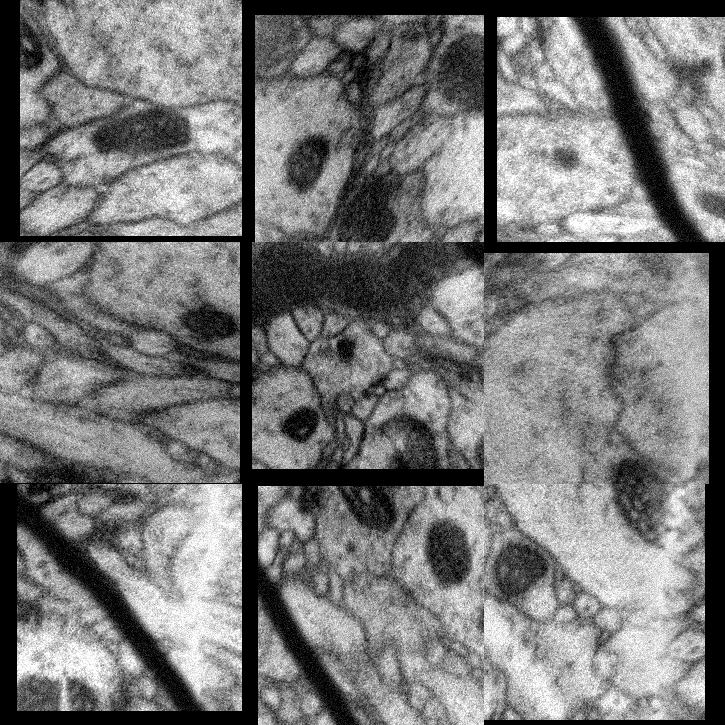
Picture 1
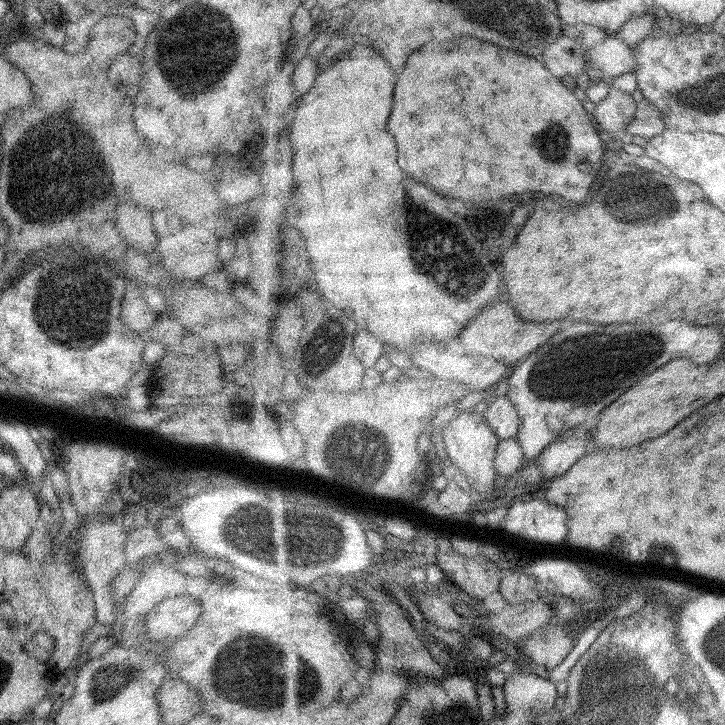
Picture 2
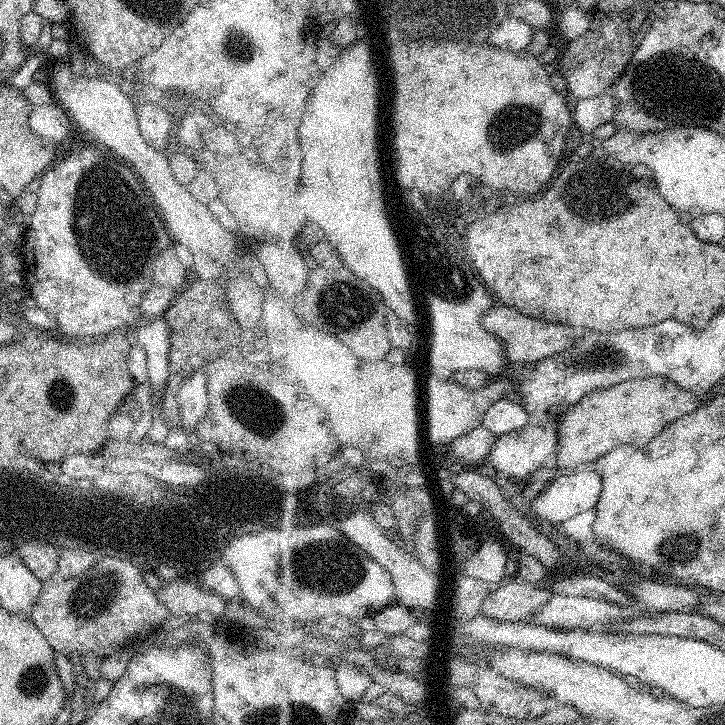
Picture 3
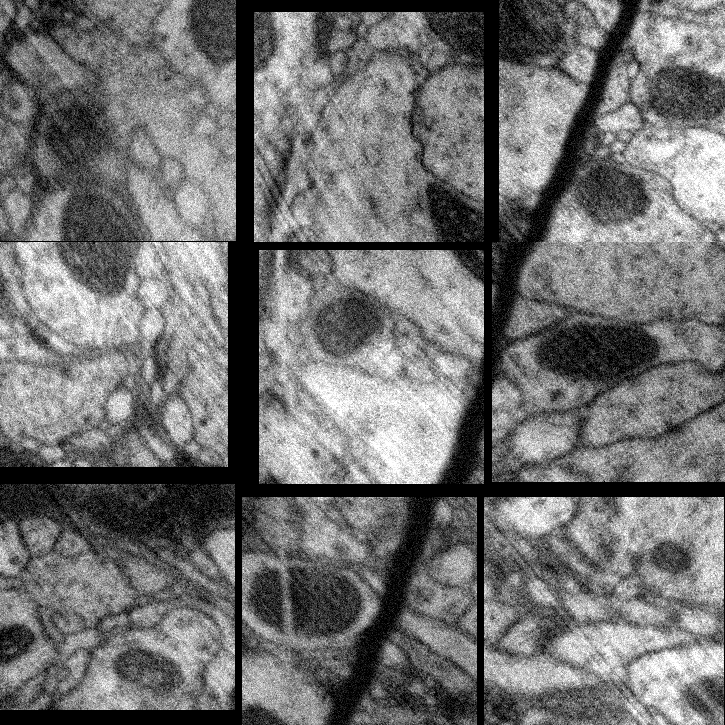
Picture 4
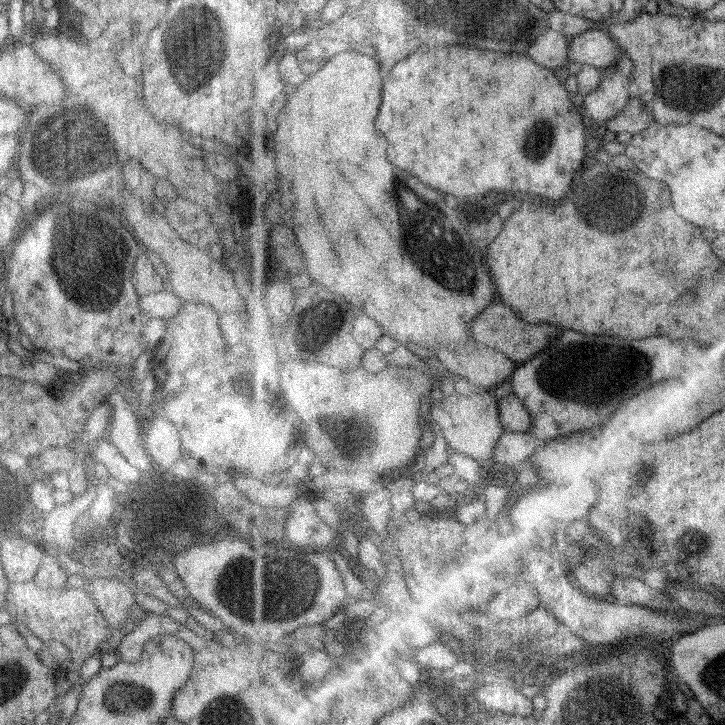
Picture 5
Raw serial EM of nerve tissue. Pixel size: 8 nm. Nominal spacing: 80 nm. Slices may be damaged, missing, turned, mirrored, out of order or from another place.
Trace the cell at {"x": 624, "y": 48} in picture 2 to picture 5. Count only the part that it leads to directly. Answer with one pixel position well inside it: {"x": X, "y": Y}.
{"x": 600, "y": 48}

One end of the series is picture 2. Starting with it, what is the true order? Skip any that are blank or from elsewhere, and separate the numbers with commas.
2, 5, 4, 1, 3

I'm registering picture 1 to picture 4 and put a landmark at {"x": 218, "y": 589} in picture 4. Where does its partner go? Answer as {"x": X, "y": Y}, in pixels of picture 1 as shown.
{"x": 439, "y": 342}

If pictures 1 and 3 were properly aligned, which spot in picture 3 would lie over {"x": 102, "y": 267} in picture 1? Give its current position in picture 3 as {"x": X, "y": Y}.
{"x": 602, "y": 507}

